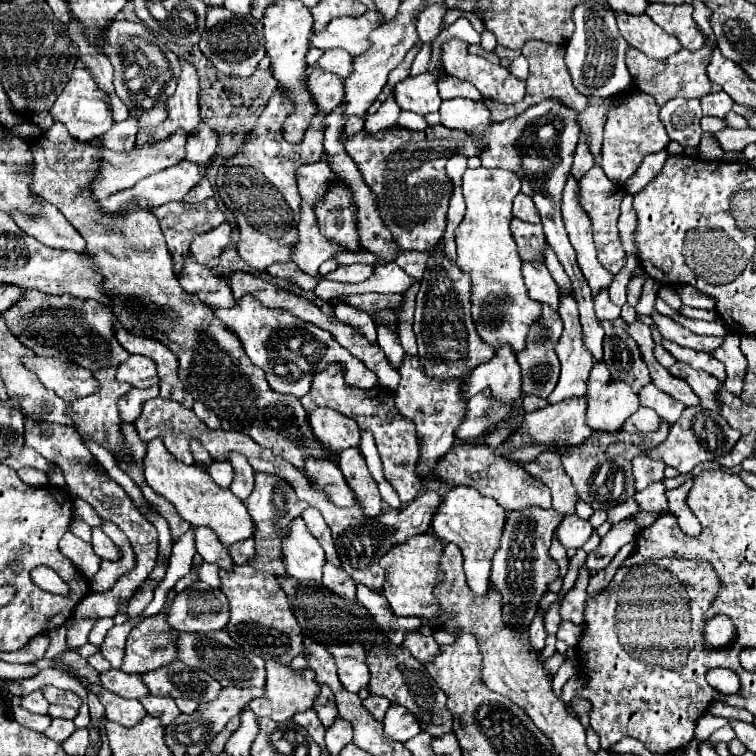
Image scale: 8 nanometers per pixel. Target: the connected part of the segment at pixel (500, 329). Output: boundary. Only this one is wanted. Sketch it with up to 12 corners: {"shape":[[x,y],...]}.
{"shape":[[467,169],[457,265],[493,347],[525,347],[525,291],[509,221],[517,175]]}

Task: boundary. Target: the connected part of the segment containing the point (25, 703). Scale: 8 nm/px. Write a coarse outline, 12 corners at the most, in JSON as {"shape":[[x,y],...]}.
{"shape":[[41,691],[21,697],[21,707],[47,715],[47,699]]}

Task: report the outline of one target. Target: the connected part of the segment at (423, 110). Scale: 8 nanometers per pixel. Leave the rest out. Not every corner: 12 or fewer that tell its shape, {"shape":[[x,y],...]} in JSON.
{"shape":[[427,71],[395,85],[399,107],[437,113],[439,77]]}

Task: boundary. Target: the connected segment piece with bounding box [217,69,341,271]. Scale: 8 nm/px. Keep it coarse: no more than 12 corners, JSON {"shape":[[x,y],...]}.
{"shape":[[309,69],[317,113],[301,143],[279,89],[217,193],[241,231],[237,253],[263,271],[299,241],[297,167],[323,161],[341,77]]}

